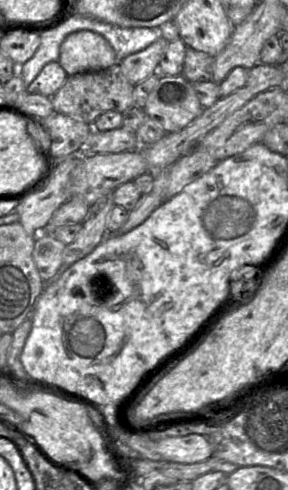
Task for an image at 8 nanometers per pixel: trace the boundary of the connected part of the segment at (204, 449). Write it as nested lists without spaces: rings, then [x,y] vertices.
[[[200,434],[161,439],[156,442],[156,450],[162,460],[181,464],[203,462],[213,455],[207,437]]]

